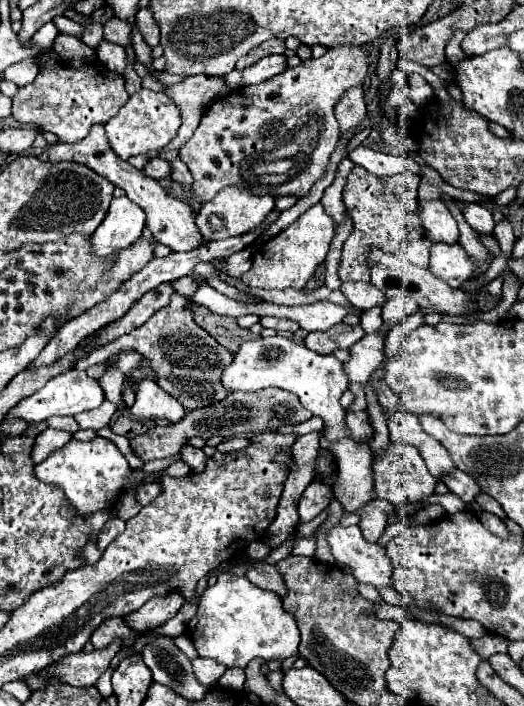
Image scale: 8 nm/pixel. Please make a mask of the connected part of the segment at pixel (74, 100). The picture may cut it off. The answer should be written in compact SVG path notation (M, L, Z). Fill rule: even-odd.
M60 62L43 68L31 84L21 86L13 96L13 118L21 124L37 126L43 132L57 134L59 142L83 140L93 124L109 122L109 118L113 118L129 100L124 78L95 65L101 64L94 62L74 69Z

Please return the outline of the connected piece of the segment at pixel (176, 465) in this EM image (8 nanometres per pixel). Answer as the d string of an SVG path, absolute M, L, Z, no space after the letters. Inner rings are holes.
M177 460L169 468L165 468L159 476L175 476L175 478L181 478L181 476L187 476L189 472L191 472L191 468L183 460Z

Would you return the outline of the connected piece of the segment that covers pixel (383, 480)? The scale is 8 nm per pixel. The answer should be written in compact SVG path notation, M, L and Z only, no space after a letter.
M389 444L381 460L373 460L373 472L375 472L375 494L377 498L383 498L397 508L413 502L421 502L427 496L433 494L437 480L429 474L419 450L409 444Z

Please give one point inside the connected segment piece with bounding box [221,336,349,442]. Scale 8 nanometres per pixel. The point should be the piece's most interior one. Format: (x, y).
(319, 381)

